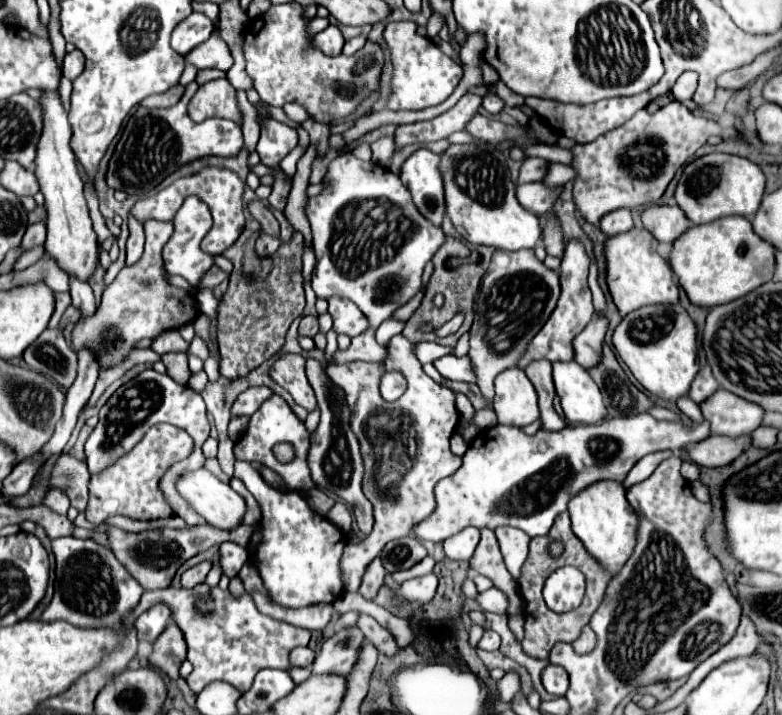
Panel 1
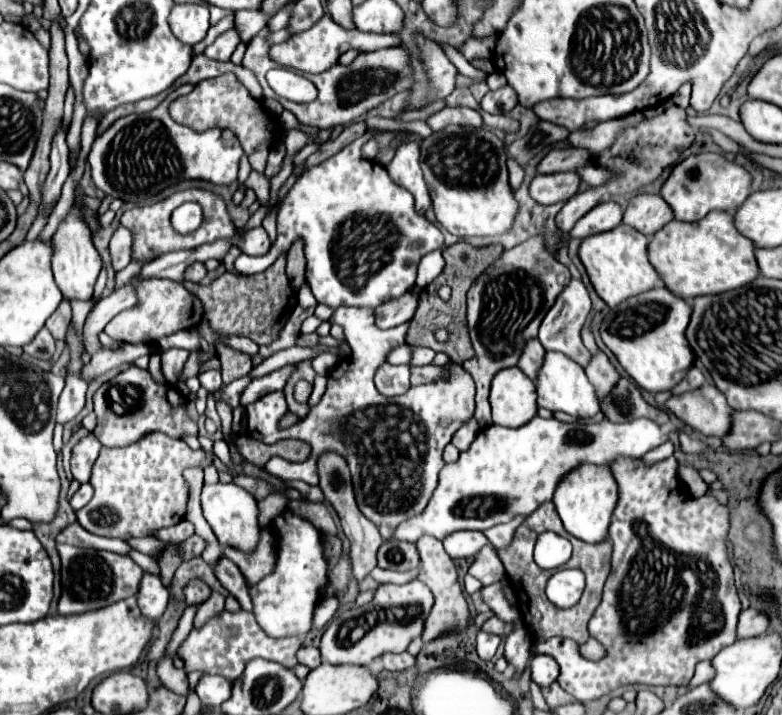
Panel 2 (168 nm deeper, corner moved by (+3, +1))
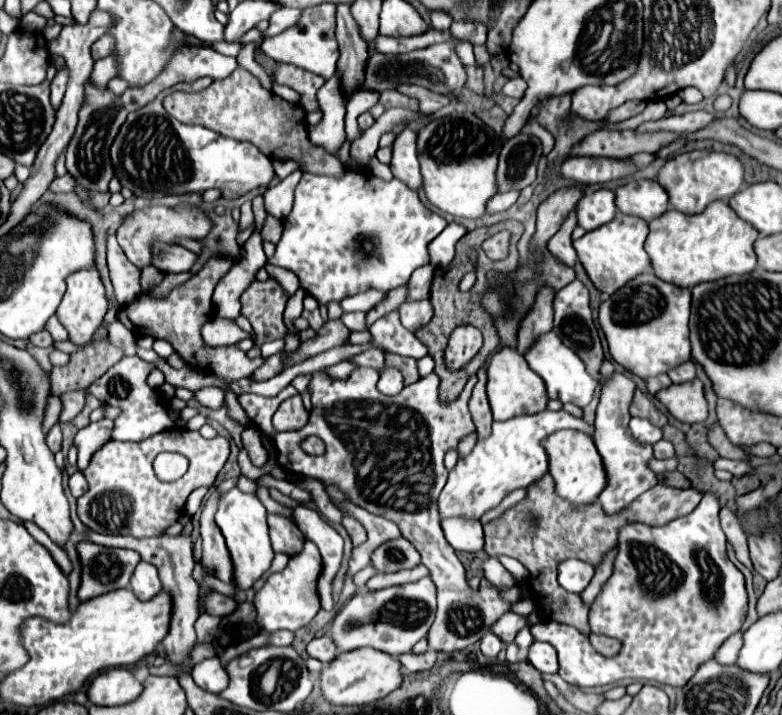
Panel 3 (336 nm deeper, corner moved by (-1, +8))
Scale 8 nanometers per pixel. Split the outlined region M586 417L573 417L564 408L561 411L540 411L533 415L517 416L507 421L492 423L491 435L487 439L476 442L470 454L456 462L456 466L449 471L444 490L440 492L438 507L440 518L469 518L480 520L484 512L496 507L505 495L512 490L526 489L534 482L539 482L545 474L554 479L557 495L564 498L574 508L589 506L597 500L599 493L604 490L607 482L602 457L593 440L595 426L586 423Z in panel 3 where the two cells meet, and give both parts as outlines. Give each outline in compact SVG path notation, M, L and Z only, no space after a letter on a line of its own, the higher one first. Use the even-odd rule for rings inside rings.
M564 408L561 411L540 411L533 415L517 416L507 421L496 421L492 423L491 435L487 439L476 442L476 446L472 448L470 454L456 462L456 466L449 471L448 480L444 490L440 492L438 499L438 507L440 518L452 518L459 516L460 518L469 518L480 520L484 512L489 511L492 507L496 507L500 501L504 500L505 495L511 494L512 490L519 488L526 489L534 482L539 482L545 474L548 474L548 457L547 452L543 449L543 440L554 431L572 429L582 431L585 434L593 436L595 426L586 423L586 417L573 417Z
M564 429L548 435L542 444L549 461L548 474L554 479L557 495L574 508L589 506L595 502L599 493L604 490L607 476L593 436L582 431Z

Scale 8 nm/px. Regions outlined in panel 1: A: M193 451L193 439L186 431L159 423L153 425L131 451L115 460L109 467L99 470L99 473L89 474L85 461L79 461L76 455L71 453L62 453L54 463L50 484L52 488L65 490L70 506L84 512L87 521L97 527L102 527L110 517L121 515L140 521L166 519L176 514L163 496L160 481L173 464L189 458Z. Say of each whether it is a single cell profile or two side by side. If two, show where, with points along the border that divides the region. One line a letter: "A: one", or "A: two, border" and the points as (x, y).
A: two, border (90, 474), (88, 481), (89, 495), (84, 512)

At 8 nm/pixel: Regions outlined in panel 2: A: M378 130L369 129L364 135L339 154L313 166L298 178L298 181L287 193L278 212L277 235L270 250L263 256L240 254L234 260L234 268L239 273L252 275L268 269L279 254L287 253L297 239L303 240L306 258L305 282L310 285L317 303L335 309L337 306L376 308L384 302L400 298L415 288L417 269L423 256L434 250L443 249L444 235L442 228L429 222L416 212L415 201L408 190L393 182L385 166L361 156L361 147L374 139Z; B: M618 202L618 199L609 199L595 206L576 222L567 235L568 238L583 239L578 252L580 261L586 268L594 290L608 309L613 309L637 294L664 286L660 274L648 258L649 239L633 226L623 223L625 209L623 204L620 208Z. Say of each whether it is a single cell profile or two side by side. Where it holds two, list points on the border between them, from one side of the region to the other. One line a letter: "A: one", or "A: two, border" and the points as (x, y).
A: one
B: two, border (622, 223), (620, 222), (611, 229), (594, 233), (583, 239)

